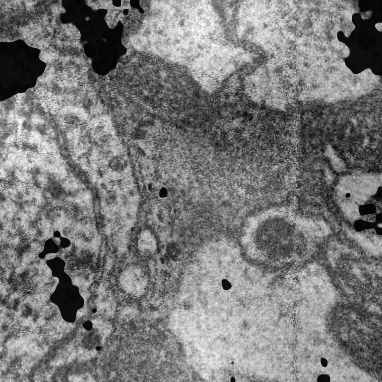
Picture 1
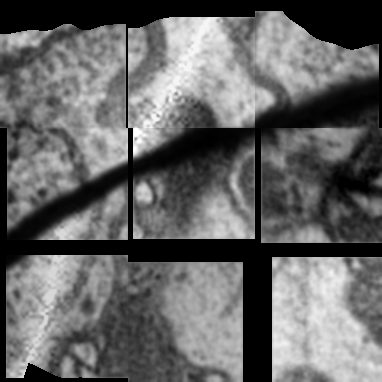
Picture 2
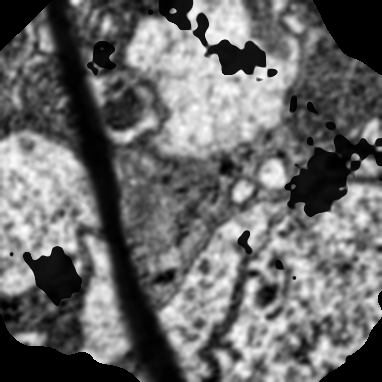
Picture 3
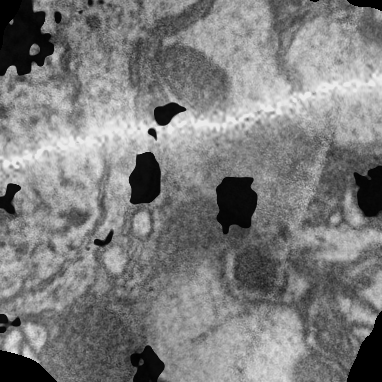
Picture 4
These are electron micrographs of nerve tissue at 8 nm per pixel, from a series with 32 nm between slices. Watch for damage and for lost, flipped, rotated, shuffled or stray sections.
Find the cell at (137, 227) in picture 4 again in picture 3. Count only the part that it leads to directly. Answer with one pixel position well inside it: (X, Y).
(241, 190)

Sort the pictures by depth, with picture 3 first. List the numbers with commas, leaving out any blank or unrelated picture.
3, 1, 2, 4

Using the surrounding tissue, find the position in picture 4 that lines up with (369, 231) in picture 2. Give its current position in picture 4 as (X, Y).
(340, 329)

